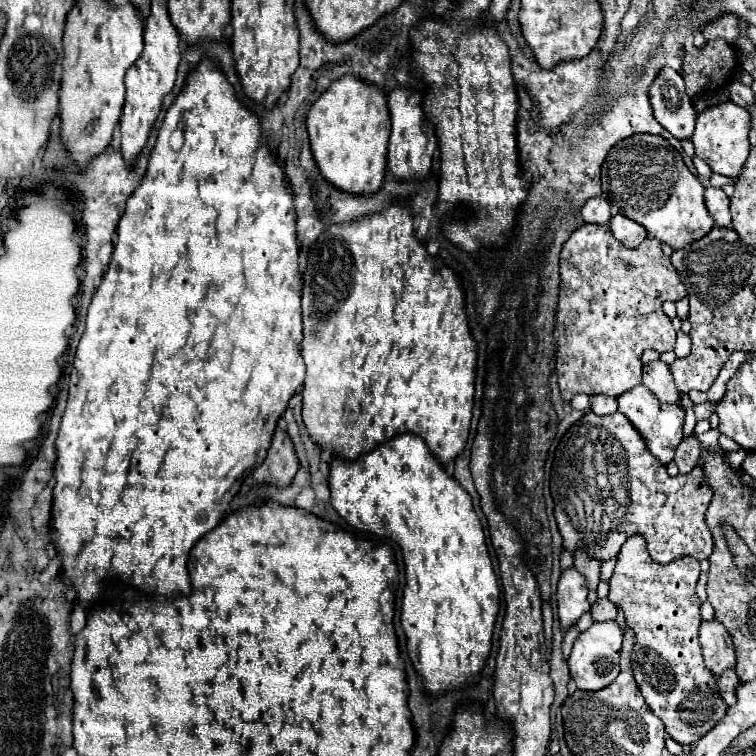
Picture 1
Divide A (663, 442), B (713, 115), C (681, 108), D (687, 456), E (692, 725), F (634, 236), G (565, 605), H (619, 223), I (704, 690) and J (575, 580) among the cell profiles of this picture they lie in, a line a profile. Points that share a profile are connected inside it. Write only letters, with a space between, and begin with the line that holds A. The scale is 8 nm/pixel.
A
B
C
D
E I
F H
G J

